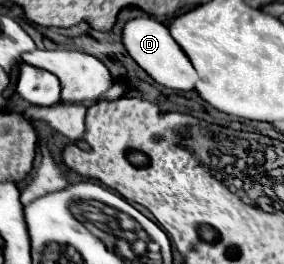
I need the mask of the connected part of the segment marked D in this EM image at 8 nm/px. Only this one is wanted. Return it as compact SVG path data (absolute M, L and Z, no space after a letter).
M141 16L135 20L125 22L123 32L121 32L121 42L125 46L125 50L129 52L129 56L161 86L167 86L171 90L193 90L195 82L197 82L197 74L193 64L187 60L187 56L183 54L183 50L173 42L169 30L157 22L151 16Z

